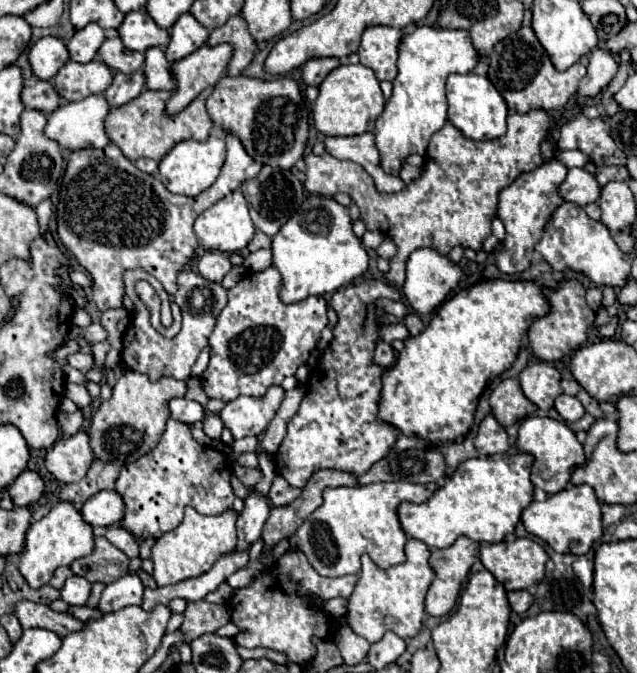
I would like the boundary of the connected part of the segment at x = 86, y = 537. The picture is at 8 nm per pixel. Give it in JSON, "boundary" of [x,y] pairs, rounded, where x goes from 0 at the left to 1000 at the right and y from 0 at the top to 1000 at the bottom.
{"boundary":[[[91,746],[66,773],[53,776],[44,785],[28,847],[38,856],[38,862],[44,865],[44,871],[63,874],[75,868],[75,862],[82,859],[82,850],[91,841],[110,841],[116,832],[138,826],[144,817],[148,817],[144,782],[129,773],[126,758],[119,758],[116,749]]]}

